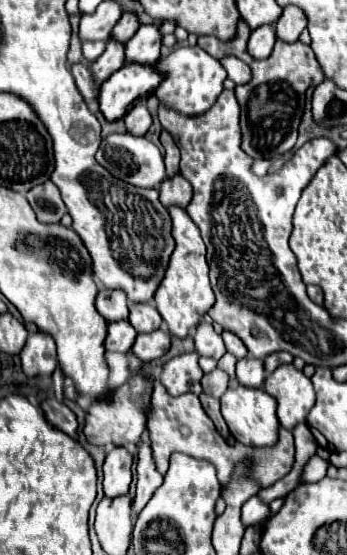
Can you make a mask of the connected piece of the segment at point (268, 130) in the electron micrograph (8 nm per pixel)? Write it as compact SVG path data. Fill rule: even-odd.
M238 21L238 35L234 41L222 43L212 35L198 37L198 47L221 59L224 55L236 55L248 67L252 69L252 81L244 85L236 85L236 99L240 103L240 127L242 127L242 151L250 155L252 159L276 159L288 151L294 149L296 137L298 137L298 125L300 117L304 113L304 99L308 85L318 85L324 81L324 75L320 73L316 65L316 57L312 53L310 45L304 45L302 41L296 41L294 45L288 45L284 41L276 41L274 51L268 59L258 61L248 55L246 41L248 41L250 29Z

